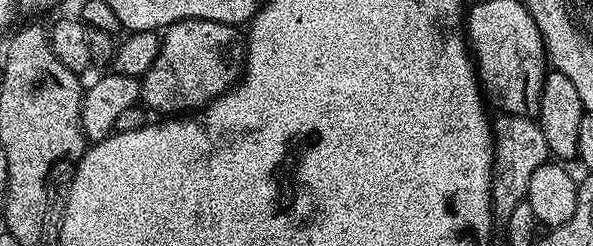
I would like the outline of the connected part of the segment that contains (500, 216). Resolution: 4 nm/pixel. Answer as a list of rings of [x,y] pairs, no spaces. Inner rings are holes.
[[[500,115],[493,124],[495,161],[491,179],[492,221],[498,229],[506,229],[515,207],[526,201],[529,181],[534,170],[548,161],[550,152],[544,132],[538,123],[525,116]]]

